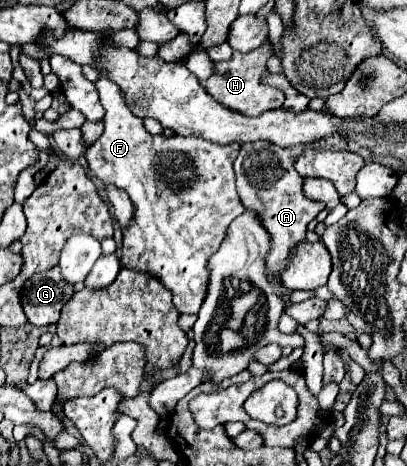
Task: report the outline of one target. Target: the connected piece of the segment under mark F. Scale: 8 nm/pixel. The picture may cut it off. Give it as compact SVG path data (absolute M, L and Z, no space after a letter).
M99 77L97 91L101 97L101 105L105 109L103 135L85 151L87 163L91 173L107 183L117 185L119 189L127 191L133 201L133 219L131 225L123 231L123 255L121 265L127 265L135 271L147 271L161 279L161 283L173 293L175 309L179 313L197 313L207 295L209 283L209 257L219 249L221 241L225 239L229 223L245 213L243 203L235 191L235 173L233 161L239 153L239 143L211 143L201 137L165 137L159 135L159 145L155 143L155 135L151 135L143 127L143 119L135 117L125 99L123 91L107 77Z

